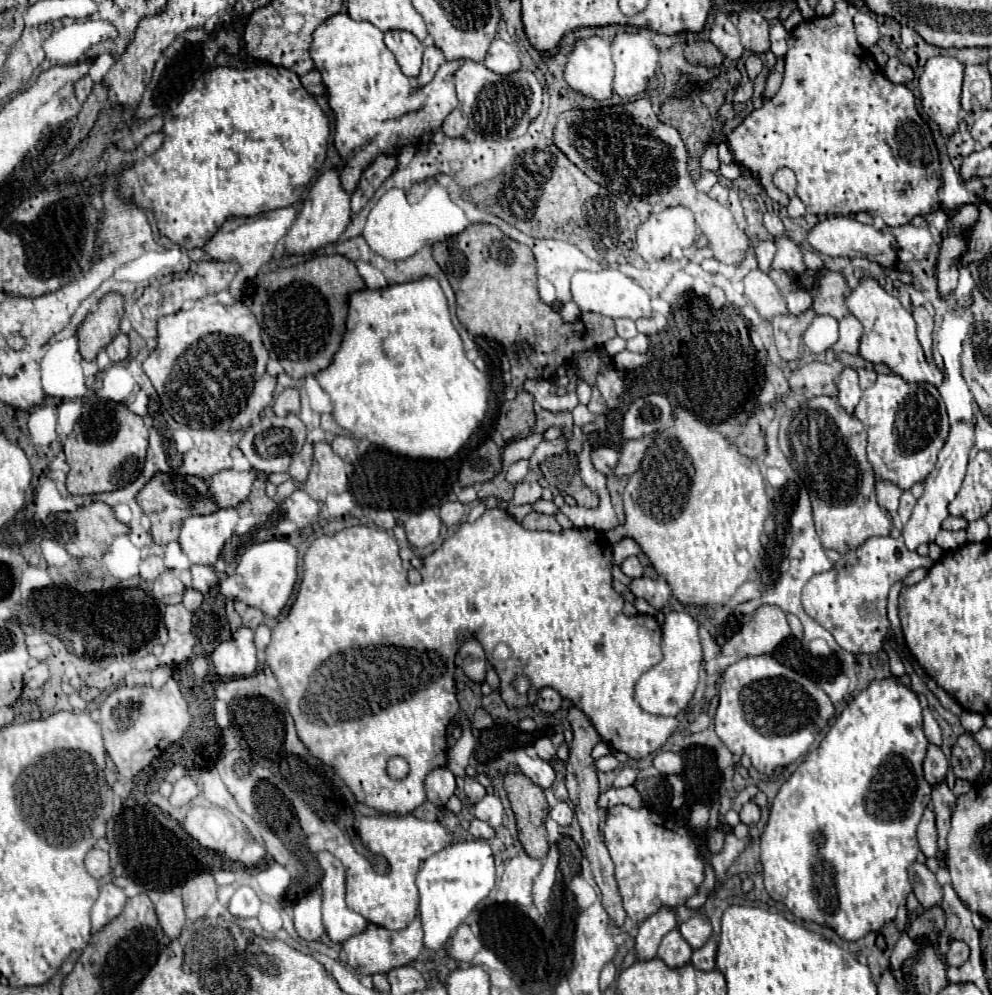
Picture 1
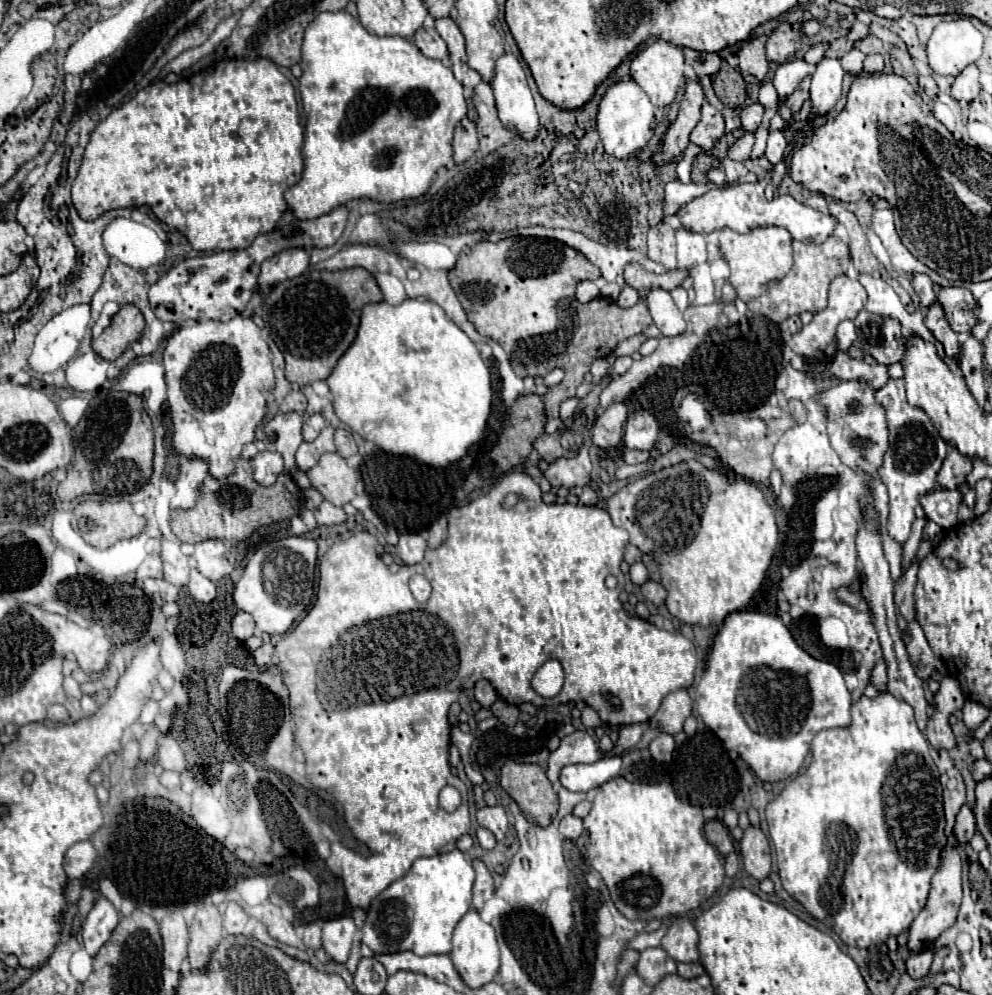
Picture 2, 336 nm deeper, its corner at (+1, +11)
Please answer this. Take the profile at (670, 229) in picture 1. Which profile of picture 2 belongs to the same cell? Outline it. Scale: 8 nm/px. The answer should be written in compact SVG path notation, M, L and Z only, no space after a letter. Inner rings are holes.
M736 184L736 186L722 186L722 188L712 188L706 194L694 198L692 202L680 206L678 214L680 224L688 232L714 232L722 230L724 226L736 230L736 232L748 232L756 226L782 226L786 228L794 240L800 242L824 242L828 236L832 236L836 228L836 218L830 214L822 214L798 200L794 200L790 194L784 196L774 196L770 202L764 200L762 186L756 184Z

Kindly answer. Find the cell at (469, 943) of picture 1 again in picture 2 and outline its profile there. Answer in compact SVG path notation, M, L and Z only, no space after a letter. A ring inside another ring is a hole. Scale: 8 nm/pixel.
M472 862L472 864L476 870L476 882L474 882L474 890L472 890L472 908L480 912L484 902L494 894L494 882L492 882L492 876L486 870L484 862Z

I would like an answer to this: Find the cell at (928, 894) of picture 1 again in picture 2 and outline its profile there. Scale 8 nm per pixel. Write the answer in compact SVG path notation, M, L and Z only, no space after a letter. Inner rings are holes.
M924 946L918 952L910 952L906 958L906 972L912 978L922 978L928 974L930 964L932 964L932 946Z

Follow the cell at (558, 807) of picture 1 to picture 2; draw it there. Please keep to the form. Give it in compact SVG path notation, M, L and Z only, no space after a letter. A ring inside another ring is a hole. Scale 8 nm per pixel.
M574 814L564 816L564 818L560 820L560 832L562 832L562 836L568 838L568 840L576 840L576 838L580 838L582 832L584 832L582 818L578 818L578 816L574 816Z

